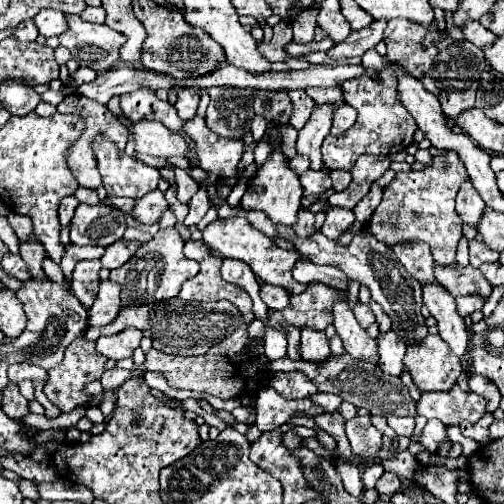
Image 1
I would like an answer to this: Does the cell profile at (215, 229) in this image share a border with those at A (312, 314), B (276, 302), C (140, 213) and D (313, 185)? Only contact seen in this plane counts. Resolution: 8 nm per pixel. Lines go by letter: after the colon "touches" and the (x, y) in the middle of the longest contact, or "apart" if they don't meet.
A: touches (301, 292)
B: touches (278, 286)
C: apart
D: apart

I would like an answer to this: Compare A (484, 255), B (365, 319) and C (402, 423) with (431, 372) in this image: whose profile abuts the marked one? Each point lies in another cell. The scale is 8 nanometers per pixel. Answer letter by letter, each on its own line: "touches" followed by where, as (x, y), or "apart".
A: apart
B: apart
C: apart

